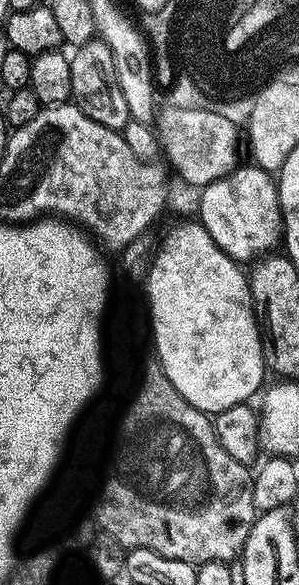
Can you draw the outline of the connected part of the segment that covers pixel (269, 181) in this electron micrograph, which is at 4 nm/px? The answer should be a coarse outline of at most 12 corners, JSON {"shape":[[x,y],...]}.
{"shape":[[237,164],[199,190],[198,220],[237,263],[282,241],[271,172]]}

